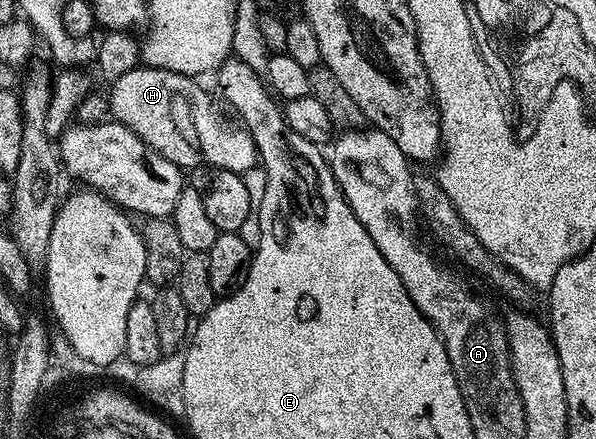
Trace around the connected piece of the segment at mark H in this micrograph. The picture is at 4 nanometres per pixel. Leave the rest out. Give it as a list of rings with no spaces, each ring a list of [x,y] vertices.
[[[139,64],[109,87],[109,113],[113,121],[136,132],[144,144],[172,160],[172,164],[183,168],[215,166],[245,175],[246,170],[260,162],[249,130],[233,126],[214,103],[213,96],[198,82],[201,81],[189,74]]]

